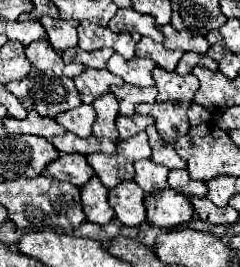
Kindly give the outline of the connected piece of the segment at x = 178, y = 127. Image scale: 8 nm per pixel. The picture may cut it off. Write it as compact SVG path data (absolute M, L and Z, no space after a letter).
M154 102L154 104L140 104L140 114L154 116L162 140L174 144L176 138L188 134L190 130L190 122L186 116L188 108L190 102Z

